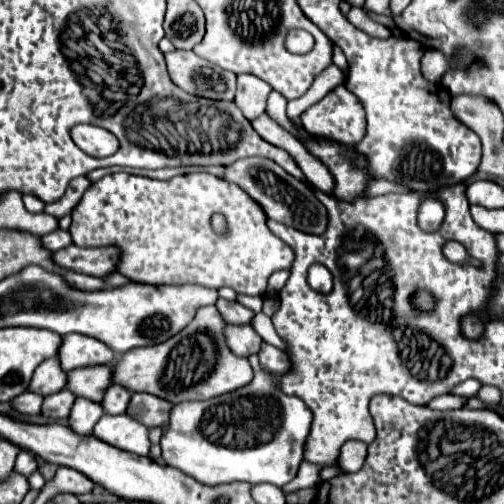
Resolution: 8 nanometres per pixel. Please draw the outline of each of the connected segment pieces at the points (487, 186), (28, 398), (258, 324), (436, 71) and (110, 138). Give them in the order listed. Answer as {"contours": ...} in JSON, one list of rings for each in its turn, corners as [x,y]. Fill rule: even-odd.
{"contours":[[[[476,180],[476,182],[472,182],[468,186],[466,194],[468,194],[470,204],[484,206],[484,202],[486,202],[484,208],[490,208],[488,202],[500,202],[500,186],[496,182],[492,182],[492,180]]],[[[26,390],[24,394],[20,394],[18,398],[14,398],[14,408],[22,414],[38,414],[42,408],[42,394],[36,394],[32,390]]],[[[262,312],[256,314],[254,320],[252,320],[252,328],[264,338],[264,342],[268,342],[268,344],[280,348],[282,352],[288,350],[288,344],[276,334],[276,330],[274,330],[274,326],[272,326],[272,320],[270,320],[266,314],[262,314]]],[[[426,50],[422,56],[422,74],[430,82],[440,82],[440,78],[450,70],[450,60],[438,50]]],[[[78,124],[72,128],[72,140],[80,150],[94,158],[112,156],[118,150],[118,138],[106,128],[92,124]]]]}

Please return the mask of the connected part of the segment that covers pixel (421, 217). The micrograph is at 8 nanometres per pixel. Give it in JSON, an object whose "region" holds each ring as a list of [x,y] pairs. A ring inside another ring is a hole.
{"region":[[[426,198],[424,202],[421,202],[417,221],[422,230],[426,232],[436,230],[438,224],[442,224],[442,218],[444,218],[444,205],[441,201]]]}

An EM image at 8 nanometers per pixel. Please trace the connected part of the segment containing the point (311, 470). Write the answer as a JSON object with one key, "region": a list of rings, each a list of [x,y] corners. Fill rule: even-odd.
{"region":[[[302,462],[302,468],[298,470],[298,476],[294,478],[294,484],[286,484],[286,488],[282,488],[284,492],[294,492],[294,490],[302,490],[302,488],[314,488],[318,486],[320,480],[320,464],[312,464],[312,462]]]}

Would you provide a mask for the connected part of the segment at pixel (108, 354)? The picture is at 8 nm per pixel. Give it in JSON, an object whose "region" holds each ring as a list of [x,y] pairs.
{"region":[[[66,334],[62,348],[58,350],[60,364],[66,372],[82,366],[110,364],[116,360],[116,354],[100,340],[84,334]]]}

